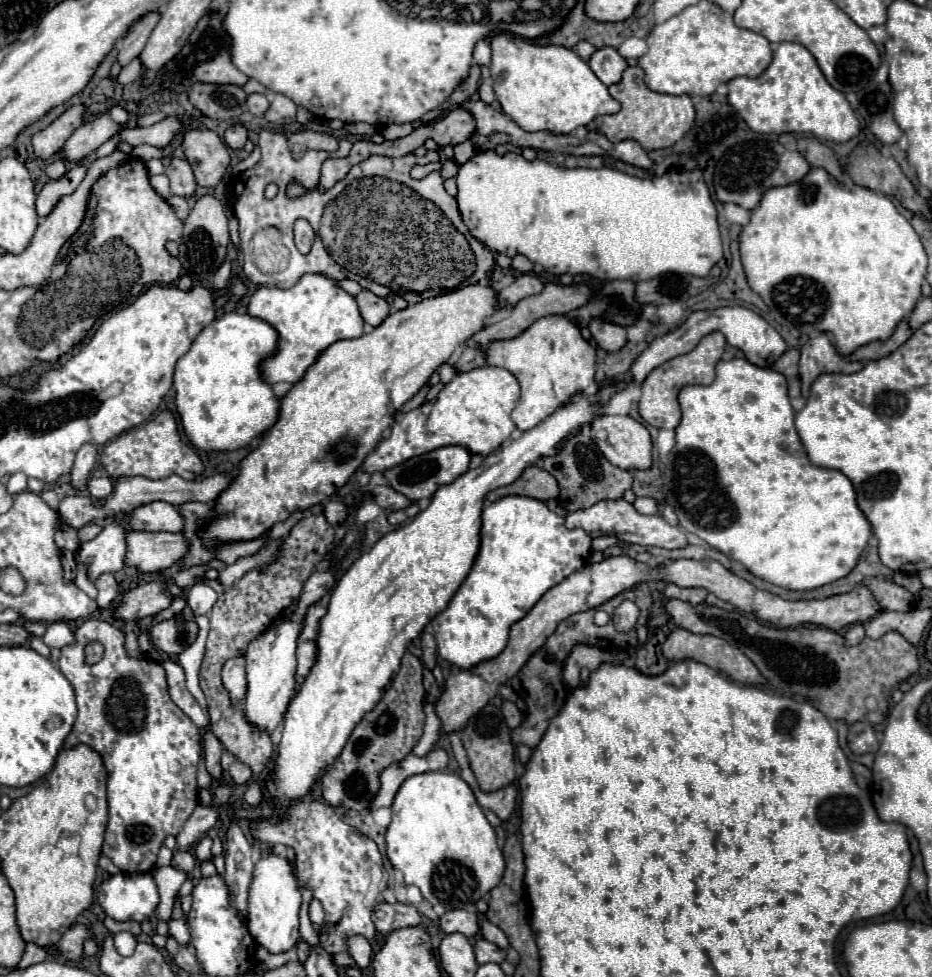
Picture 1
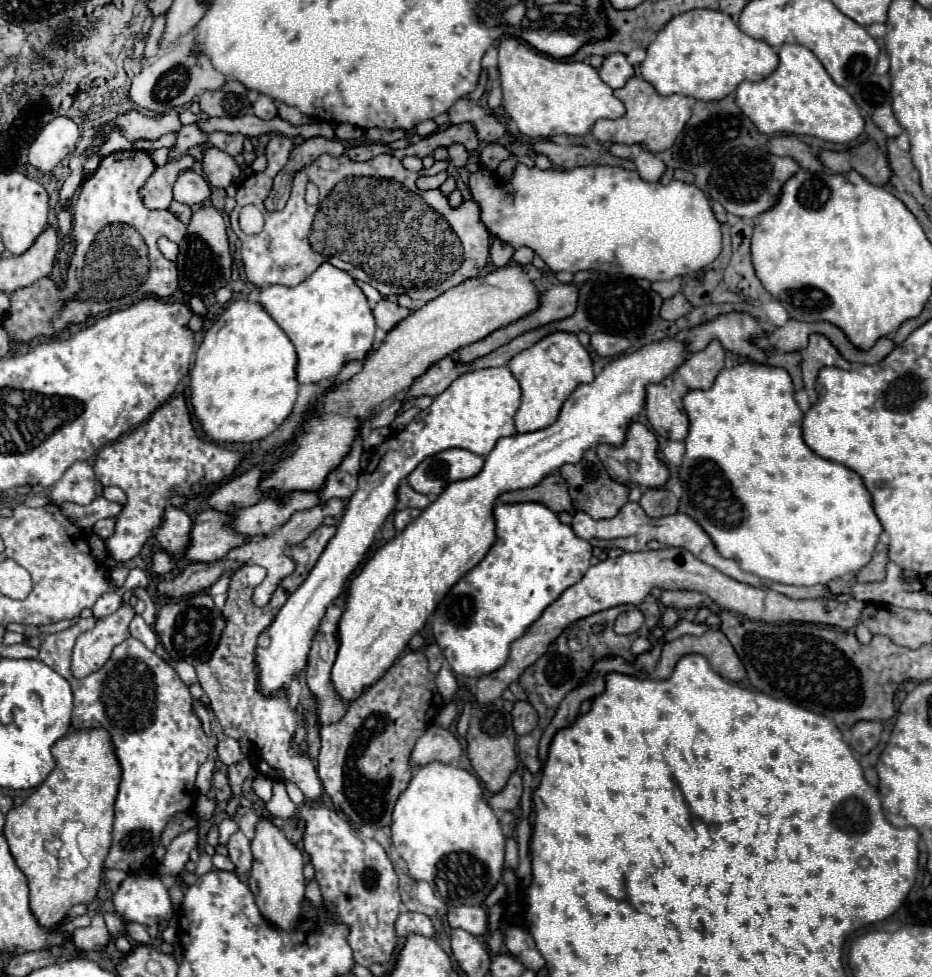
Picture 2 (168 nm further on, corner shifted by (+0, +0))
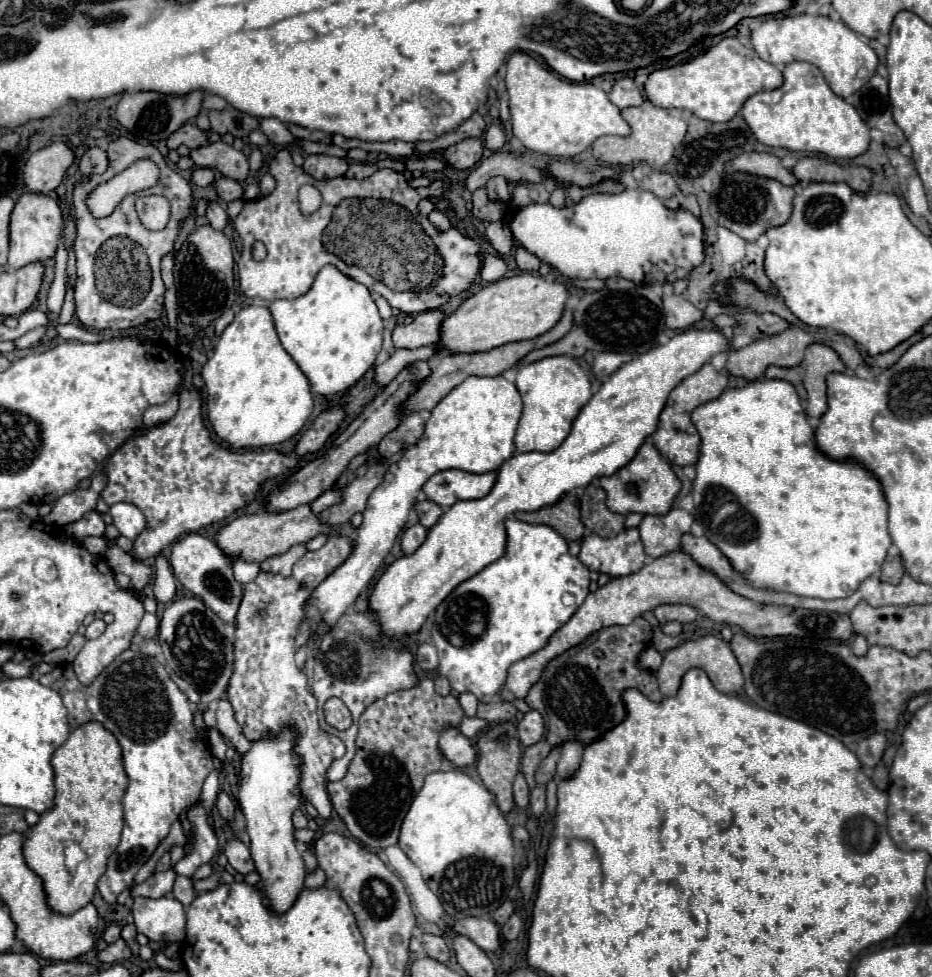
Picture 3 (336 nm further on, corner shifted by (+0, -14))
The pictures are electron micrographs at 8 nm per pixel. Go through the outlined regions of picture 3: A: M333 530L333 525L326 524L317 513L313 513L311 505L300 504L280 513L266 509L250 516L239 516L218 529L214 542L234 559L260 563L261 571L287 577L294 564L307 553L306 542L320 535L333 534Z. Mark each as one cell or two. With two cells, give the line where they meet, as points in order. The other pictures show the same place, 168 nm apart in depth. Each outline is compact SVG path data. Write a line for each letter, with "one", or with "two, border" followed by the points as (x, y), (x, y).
A: two, border (305, 545), (302, 543), (292, 545), (282, 553), (270, 555), (259, 562)

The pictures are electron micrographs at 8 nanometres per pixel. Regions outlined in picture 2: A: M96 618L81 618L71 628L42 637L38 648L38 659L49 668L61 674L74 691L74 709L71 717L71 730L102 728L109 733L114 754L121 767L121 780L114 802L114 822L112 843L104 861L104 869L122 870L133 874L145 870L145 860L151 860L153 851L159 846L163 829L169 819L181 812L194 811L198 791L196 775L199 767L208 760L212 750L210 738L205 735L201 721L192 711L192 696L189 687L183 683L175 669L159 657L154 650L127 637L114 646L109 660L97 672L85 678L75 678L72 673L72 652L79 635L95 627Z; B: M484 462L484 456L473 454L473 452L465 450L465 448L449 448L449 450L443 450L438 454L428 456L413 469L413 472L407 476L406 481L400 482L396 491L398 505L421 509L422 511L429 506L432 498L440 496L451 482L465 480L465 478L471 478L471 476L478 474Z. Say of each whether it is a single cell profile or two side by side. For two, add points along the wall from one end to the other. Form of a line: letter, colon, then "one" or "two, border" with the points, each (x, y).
A: one
B: two, border (405, 481), (416, 491), (424, 493), (431, 498)

